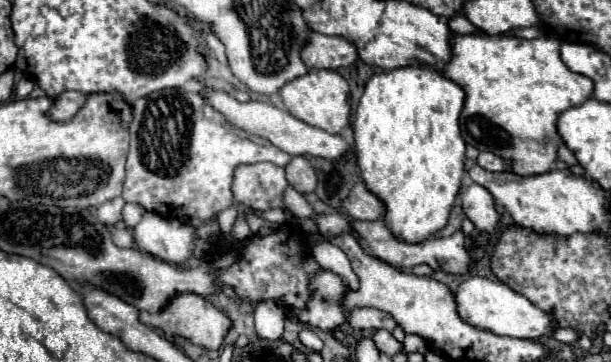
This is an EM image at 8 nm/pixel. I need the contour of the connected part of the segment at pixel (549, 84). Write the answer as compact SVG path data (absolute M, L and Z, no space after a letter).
M454 33L454 47L450 47L450 63L446 63L446 67L442 69L442 75L448 77L450 81L454 81L456 85L460 85L466 93L466 101L464 101L464 109L460 113L460 131L462 131L462 137L468 145L474 145L478 151L492 151L504 159L510 159L512 161L512 171L518 173L518 175L538 175L538 173L546 173L552 165L552 161L556 159L556 149L558 145L562 143L558 133L556 133L556 119L558 119L558 113L560 111L566 111L570 107L576 107L580 103L584 103L590 95L592 95L592 81L584 75L578 75L578 73L572 73L560 59L560 53L558 53L558 39L556 37L538 37L538 39L520 39L520 37L512 37L512 35L476 35L476 33L470 33L470 35L460 35L460 33Z

